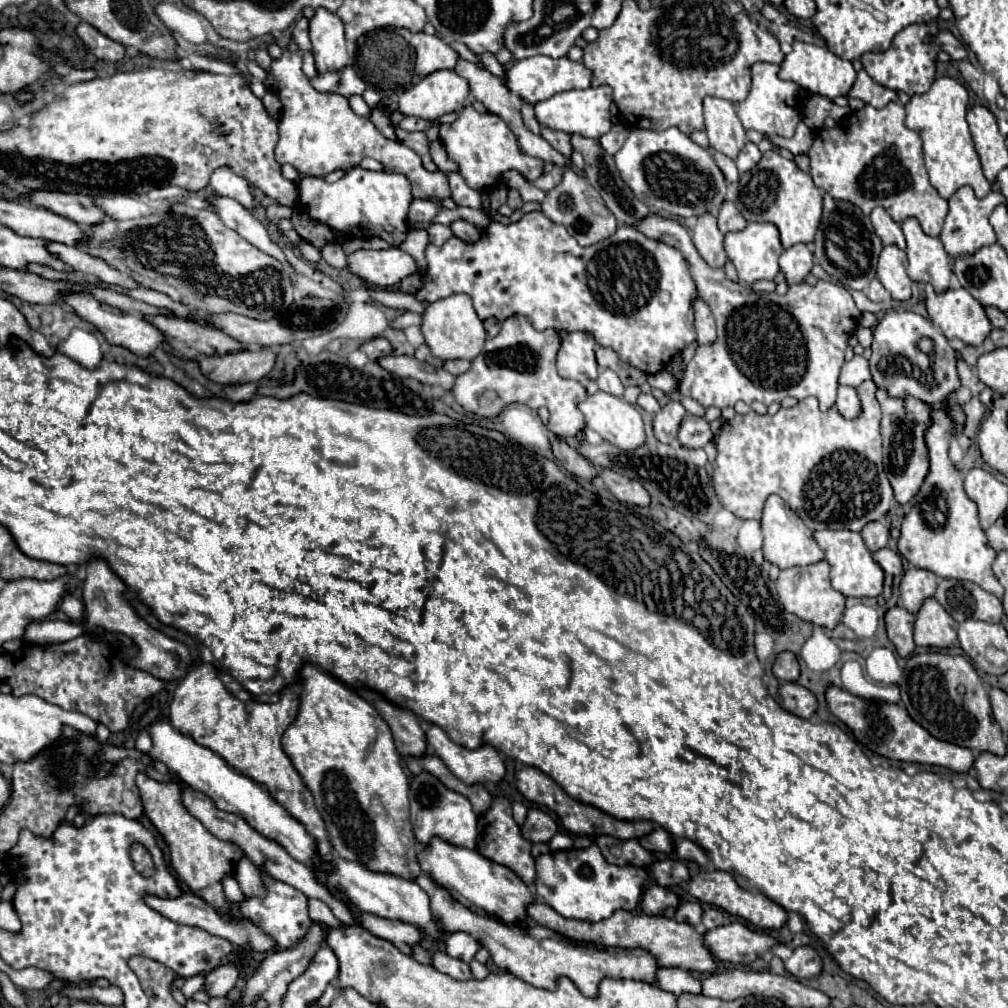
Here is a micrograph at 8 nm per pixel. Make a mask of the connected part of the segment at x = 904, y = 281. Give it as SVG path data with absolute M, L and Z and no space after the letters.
M888 245L878 259L878 279L890 291L892 299L908 301L912 297L912 279L906 273L908 259L902 249Z

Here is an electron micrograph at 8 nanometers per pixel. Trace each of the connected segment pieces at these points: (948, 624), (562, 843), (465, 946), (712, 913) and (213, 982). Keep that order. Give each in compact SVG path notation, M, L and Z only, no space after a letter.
M928 597L916 613L914 643L920 647L950 647L956 641L956 627L958 623L946 609L934 597Z
M556 833L554 837L552 837L552 841L548 843L548 847L554 851L554 849L572 849L572 845L574 845L574 841L572 841L572 837L568 835L568 833Z
M456 931L456 933L450 933L448 939L446 939L446 953L450 957L456 957L456 959L462 959L462 961L472 961L476 951L480 949L480 943L470 937L468 933L462 933L462 931Z
M706 907L706 909L704 909L702 927L704 927L704 929L716 929L716 927L722 927L722 925L726 925L726 919L724 919L722 911L716 909L716 907Z
M234 963L220 965L220 967L212 969L210 973L206 973L204 989L206 989L208 997L226 997L232 991L238 975L240 975L240 969Z

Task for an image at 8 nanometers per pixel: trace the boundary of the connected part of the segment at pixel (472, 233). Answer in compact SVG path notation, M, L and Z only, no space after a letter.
M464 219L452 221L450 227L452 227L452 233L454 233L456 237L462 237L462 241L474 243L474 241L478 241L478 237L480 237L480 231L478 231L472 223L468 223L468 221L464 221Z

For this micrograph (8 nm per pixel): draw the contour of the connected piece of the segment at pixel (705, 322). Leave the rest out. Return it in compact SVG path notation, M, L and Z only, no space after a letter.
M698 297L694 301L694 311L696 311L696 343L698 345L710 345L716 341L716 325L714 317L710 313L710 307Z

